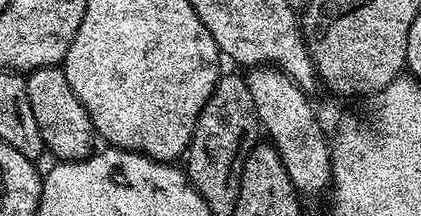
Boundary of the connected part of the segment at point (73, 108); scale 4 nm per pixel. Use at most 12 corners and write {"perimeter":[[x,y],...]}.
{"perimeter":[[60,66],[27,75],[45,151],[62,162],[93,153],[98,135]]}

